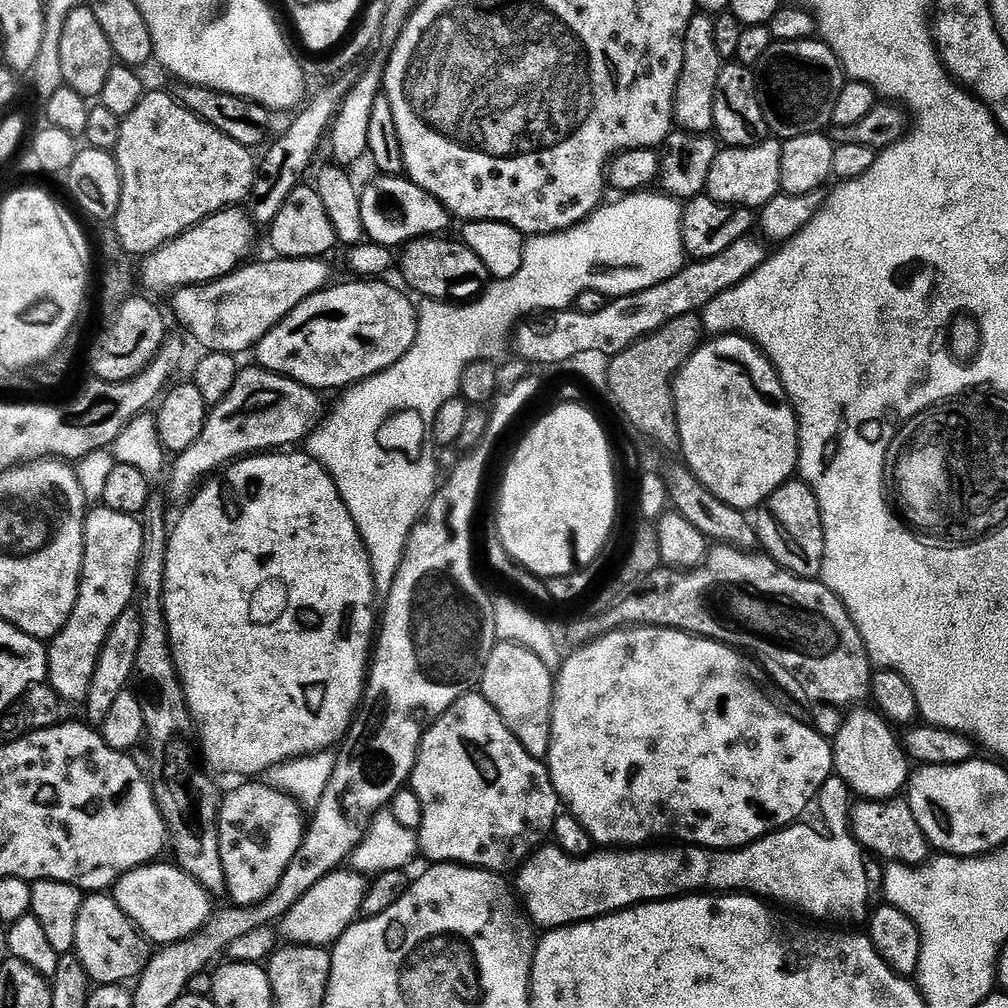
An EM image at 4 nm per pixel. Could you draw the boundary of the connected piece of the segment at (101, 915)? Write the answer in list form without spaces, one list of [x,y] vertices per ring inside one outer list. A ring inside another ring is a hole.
[[[108,894],[85,895],[82,910],[78,910],[78,934],[74,953],[85,967],[91,983],[96,986],[127,985],[135,981],[146,970],[149,960],[154,955],[144,933]]]

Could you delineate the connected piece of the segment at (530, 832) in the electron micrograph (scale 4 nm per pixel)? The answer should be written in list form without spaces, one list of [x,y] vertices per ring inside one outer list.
[[[482,694],[460,696],[458,702],[425,731],[410,777],[410,788],[416,791],[416,800],[420,803],[418,848],[429,856],[429,861],[485,868],[497,874],[508,874],[512,867],[523,865],[547,841],[544,839],[549,839],[562,808],[547,763],[522,750],[518,738],[510,734],[498,710],[494,710]]]

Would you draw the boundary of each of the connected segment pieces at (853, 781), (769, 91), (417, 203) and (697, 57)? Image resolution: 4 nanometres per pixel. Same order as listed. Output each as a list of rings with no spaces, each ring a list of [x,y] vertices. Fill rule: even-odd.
[[[856,706],[840,724],[836,740],[831,741],[835,775],[848,784],[857,797],[866,800],[891,800],[905,791],[910,779],[909,757],[896,741],[893,725],[871,707]]]
[[[819,38],[773,42],[766,50],[766,54],[762,54],[762,58],[754,65],[754,75],[756,97],[762,106],[762,114],[766,118],[768,131],[781,141],[798,138],[802,134],[824,132],[832,124],[834,102],[838,102],[838,94],[844,89],[846,83],[844,69],[840,67],[838,58]]]
[[[381,175],[377,179],[360,194],[362,222],[371,243],[403,246],[409,240],[419,240],[421,236],[443,233],[443,228],[450,221],[450,213],[429,192],[419,188],[414,181],[399,175]]]
[[[693,15],[684,31],[682,58],[682,72],[672,102],[675,127],[688,134],[711,133],[714,128],[714,94],[722,67],[718,48],[714,46],[714,19],[711,15]]]

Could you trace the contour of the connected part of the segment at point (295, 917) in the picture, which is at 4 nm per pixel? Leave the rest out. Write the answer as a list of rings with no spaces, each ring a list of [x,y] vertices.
[[[337,870],[331,872],[318,886],[310,886],[306,894],[285,914],[282,927],[284,936],[289,945],[293,944],[312,944],[316,948],[335,945],[341,934],[350,925],[356,923],[360,916],[362,898],[366,898],[370,883],[367,875],[361,874],[356,870],[344,872]]]

